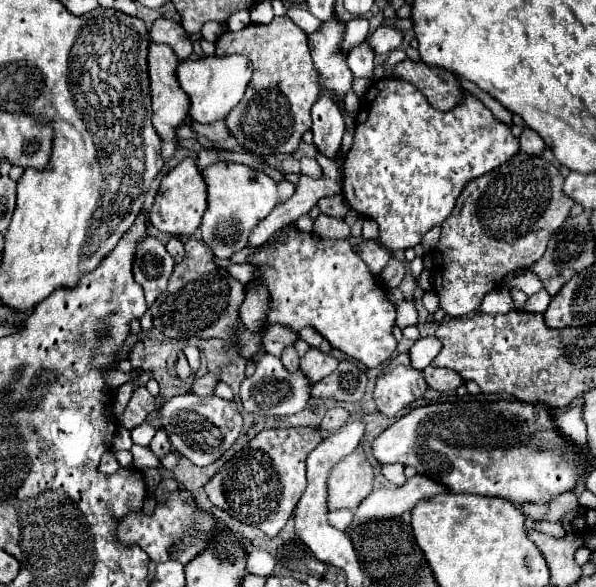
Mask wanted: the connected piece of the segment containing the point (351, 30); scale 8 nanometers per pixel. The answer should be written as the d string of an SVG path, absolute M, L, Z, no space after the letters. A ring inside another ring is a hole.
M352 19L346 23L346 35L340 43L340 51L346 53L354 45L362 43L368 37L368 19Z

